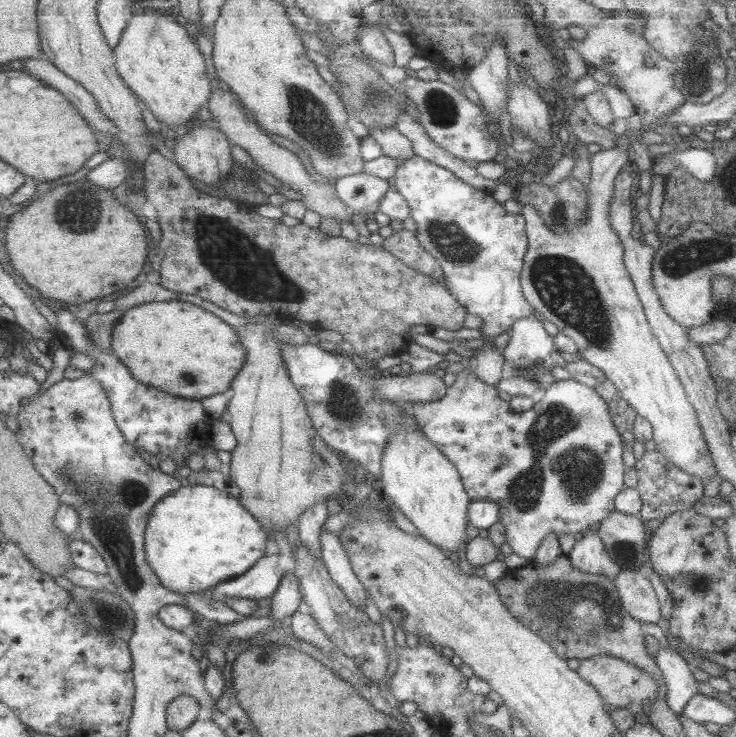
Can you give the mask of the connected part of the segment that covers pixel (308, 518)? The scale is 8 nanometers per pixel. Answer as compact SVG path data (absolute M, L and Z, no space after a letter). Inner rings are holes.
M320 501L319 504L306 510L300 518L298 528L304 545L310 547L314 558L324 559L324 544L322 544L322 533L324 525L328 522L330 514L335 510L332 502Z

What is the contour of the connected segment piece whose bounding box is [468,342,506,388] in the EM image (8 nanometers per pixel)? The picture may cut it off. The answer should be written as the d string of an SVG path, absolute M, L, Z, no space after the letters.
M490 342L480 346L480 349L476 350L476 357L468 360L470 367L474 369L474 373L478 373L480 379L484 379L486 383L494 385L496 388L502 380L504 362L506 362L505 355L500 354Z

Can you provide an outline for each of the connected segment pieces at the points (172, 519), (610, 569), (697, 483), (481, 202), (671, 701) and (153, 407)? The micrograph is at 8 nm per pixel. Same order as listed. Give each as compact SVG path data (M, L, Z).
M202 484L184 486L159 502L147 530L146 550L154 571L170 590L184 596L210 592L222 583L242 577L265 557L272 547L270 531L242 503L242 499L214 486Z
M595 529L586 531L580 542L565 552L572 567L592 574L606 575L611 580L622 570L622 566L618 565L612 558L600 536L596 534Z
M656 450L646 451L635 468L638 471L638 486L635 490L640 494L643 503L640 516L643 522L656 519L664 521L676 512L692 509L704 497L705 482L681 470Z
M416 154L400 164L394 187L412 205L422 245L446 271L444 282L472 314L484 317L482 338L510 332L514 322L538 315L525 298L521 272L529 249L525 218L510 214L492 193L472 186L453 170Z
M661 647L655 661L666 681L666 702L680 714L688 701L700 693L700 682L694 678L693 668L670 647Z
M62 309L56 315L62 340L75 349L75 353L82 352L97 360L97 365L88 370L88 374L98 378L109 391L118 424L133 446L153 453L160 461L172 459L178 466L188 466L190 456L200 453L202 447L211 445L213 418L202 399L179 397L139 381L115 352L104 351L90 339L86 323L77 318L76 314Z

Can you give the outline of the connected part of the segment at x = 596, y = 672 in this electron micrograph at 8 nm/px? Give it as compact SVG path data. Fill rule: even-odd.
M596 654L592 658L580 660L580 665L575 671L599 692L604 709L609 713L616 709L626 708L634 714L642 712L649 714L653 702L658 699L658 682L642 668L638 668L626 660L620 660L616 656Z

